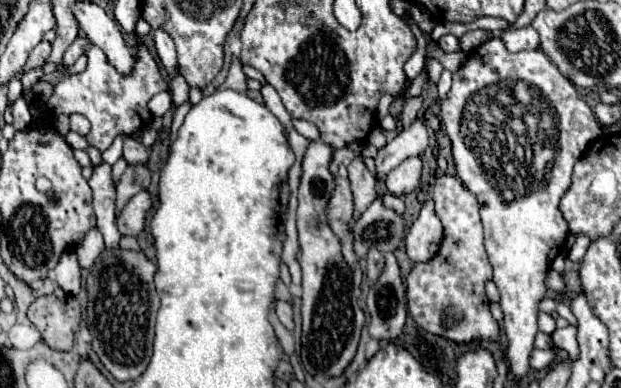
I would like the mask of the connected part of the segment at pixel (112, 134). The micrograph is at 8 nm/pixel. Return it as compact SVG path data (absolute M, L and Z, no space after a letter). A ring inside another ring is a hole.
M140 44L140 60L130 76L118 74L108 64L104 52L98 46L90 46L86 56L88 56L88 68L82 74L62 78L54 86L54 94L50 96L46 104L54 114L56 112L58 114L74 114L74 112L84 114L92 124L90 132L86 134L88 144L104 152L118 134L132 134L134 130L148 126L152 114L148 112L146 104L154 94L168 90L168 82L162 78L162 74L158 72L156 60L150 56L150 52L142 44Z

